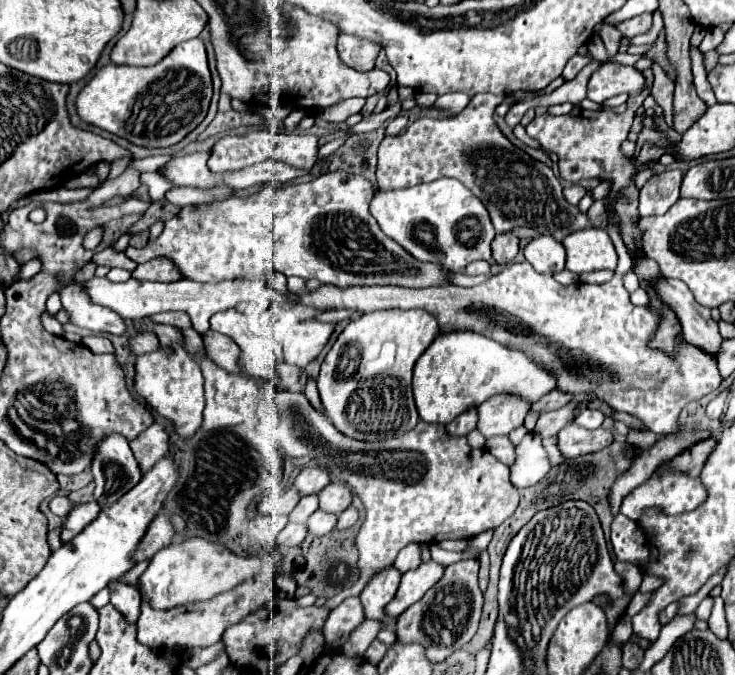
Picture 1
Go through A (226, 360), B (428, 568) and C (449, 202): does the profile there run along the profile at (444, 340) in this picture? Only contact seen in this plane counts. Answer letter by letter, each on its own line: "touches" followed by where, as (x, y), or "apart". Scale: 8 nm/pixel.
A: touches (432, 422)
B: apart
C: apart

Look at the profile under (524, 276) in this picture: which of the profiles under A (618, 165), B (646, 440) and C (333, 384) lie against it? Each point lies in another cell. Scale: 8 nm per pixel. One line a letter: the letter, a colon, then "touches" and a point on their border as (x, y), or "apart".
A: touches (620, 230)
B: touches (653, 432)
C: touches (405, 309)

